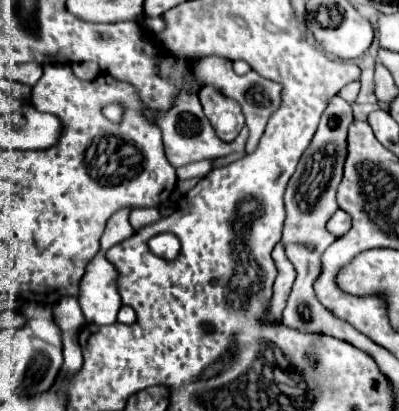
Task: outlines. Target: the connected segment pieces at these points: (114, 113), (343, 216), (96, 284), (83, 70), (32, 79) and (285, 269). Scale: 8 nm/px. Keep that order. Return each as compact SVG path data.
M113 102L113 104L109 104L109 106L103 110L103 114L105 114L111 122L119 122L119 120L123 118L123 114L125 114L125 108L123 108L123 104Z
M337 210L329 220L329 230L335 236L343 236L345 232L349 232L349 228L351 228L351 216L345 210Z
M99 252L87 264L79 284L79 304L87 322L99 326L109 326L117 322L117 312L121 308L117 278L119 270L107 260L105 252Z
M81 62L81 64L71 64L73 74L81 80L93 80L93 76L99 74L99 66L93 62Z
M15 64L7 66L7 78L17 80L29 86L35 86L37 80L43 76L43 66L41 64Z
M281 242L273 250L273 260L275 260L275 266L277 266L279 274L277 274L277 280L275 280L275 286L273 286L273 300L271 300L271 306L269 306L269 318L271 320L281 320L281 312L285 308L287 296L289 296L293 280L295 280L295 268L287 260Z

